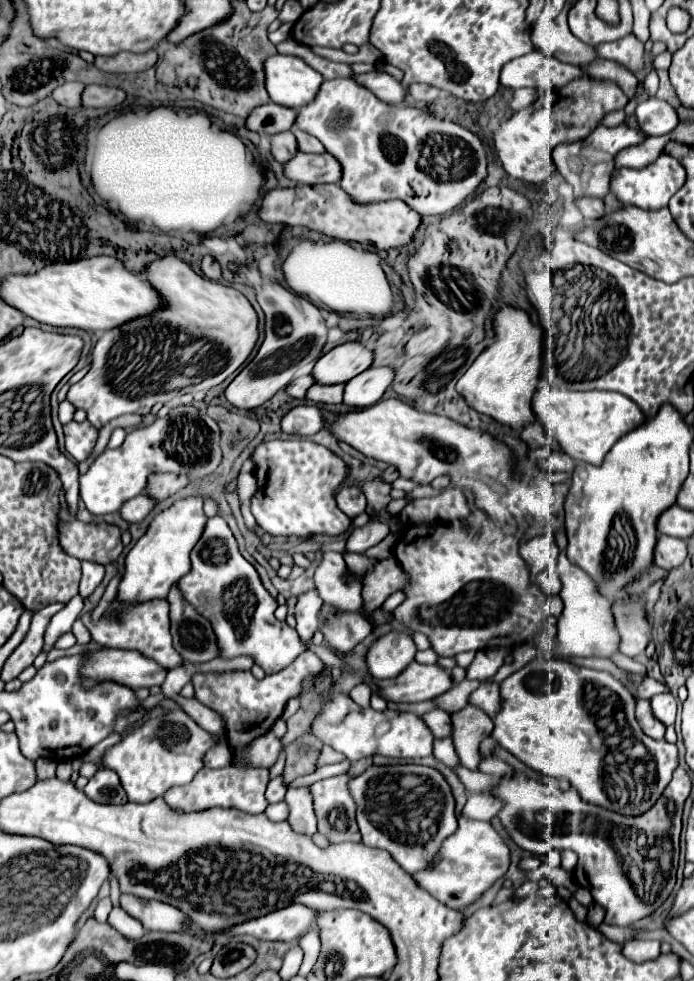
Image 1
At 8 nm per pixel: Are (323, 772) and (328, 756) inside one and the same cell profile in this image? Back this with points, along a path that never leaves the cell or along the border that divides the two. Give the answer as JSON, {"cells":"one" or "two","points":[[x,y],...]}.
{"cells":"two","points":[[318,767],[323,767],[324,765],[331,765],[334,763],[340,763],[346,760],[346,758]]}

